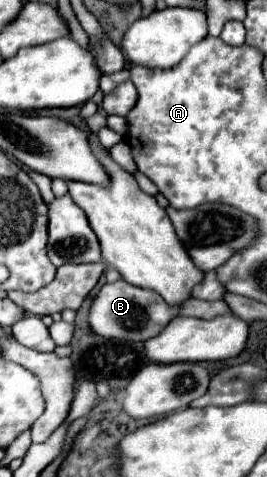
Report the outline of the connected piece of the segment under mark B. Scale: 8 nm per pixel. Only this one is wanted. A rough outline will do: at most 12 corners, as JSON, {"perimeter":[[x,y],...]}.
{"perimeter":[[119,279],[99,289],[91,331],[147,341],[179,315],[157,293]]}

